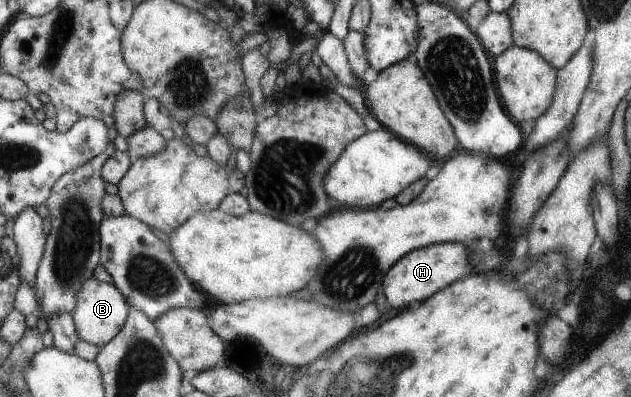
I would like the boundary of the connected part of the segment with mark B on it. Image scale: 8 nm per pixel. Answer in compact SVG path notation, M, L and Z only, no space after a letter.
M92 278L86 282L80 293L79 304L78 308L75 309L74 317L82 340L101 349L122 333L130 313L131 306L127 302L126 294L123 294L115 282L105 283Z

